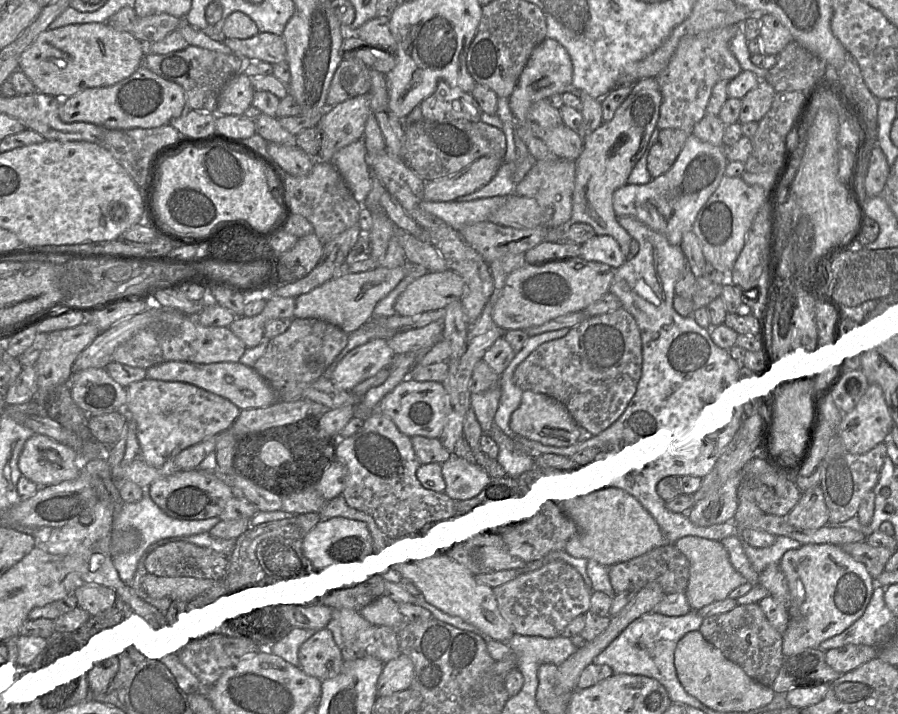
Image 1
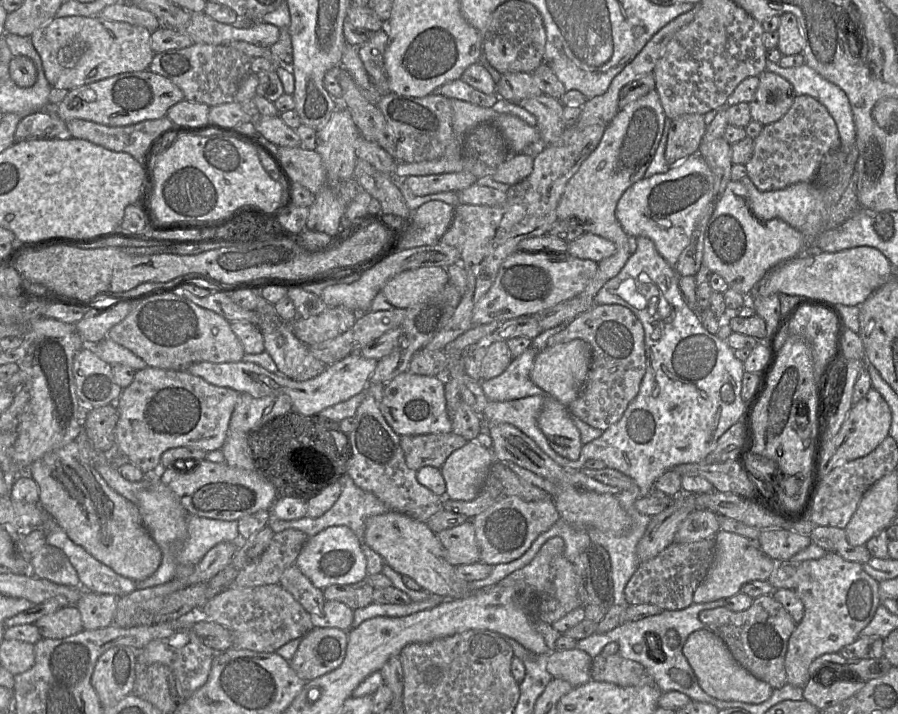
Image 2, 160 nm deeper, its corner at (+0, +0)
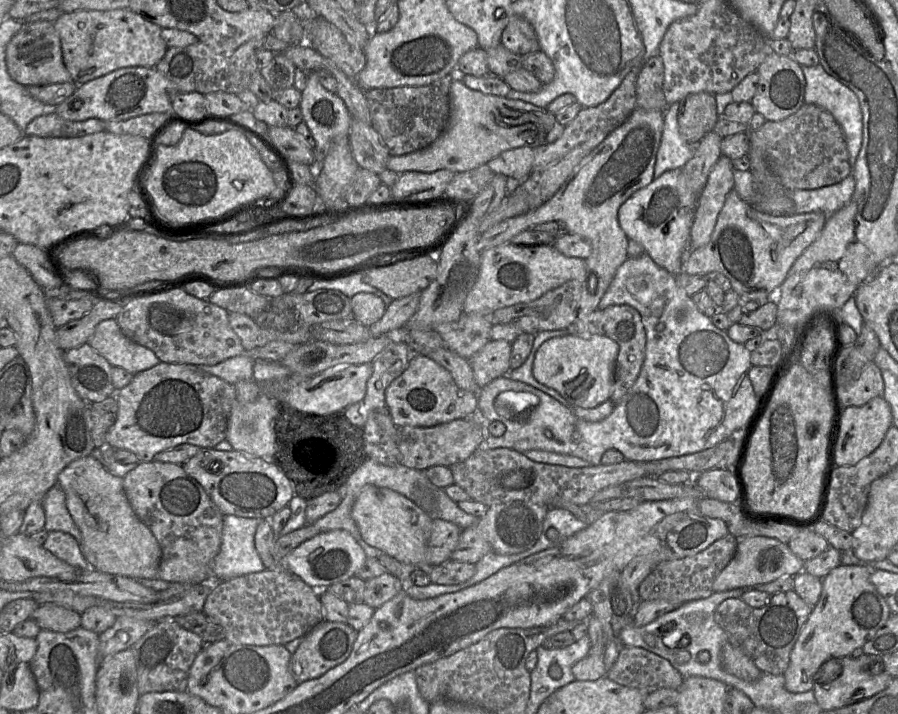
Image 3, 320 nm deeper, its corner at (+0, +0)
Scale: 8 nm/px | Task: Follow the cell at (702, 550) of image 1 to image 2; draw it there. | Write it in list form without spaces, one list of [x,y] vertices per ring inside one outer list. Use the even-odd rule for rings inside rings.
[[[719,530],[715,536],[714,560],[703,581],[693,594],[693,603],[707,603],[727,599],[738,594],[741,587],[752,581],[768,581],[778,562],[767,556],[757,542],[735,533]]]

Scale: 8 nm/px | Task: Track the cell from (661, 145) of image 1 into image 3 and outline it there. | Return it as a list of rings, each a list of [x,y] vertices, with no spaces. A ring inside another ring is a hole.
[[[692,93],[679,102],[679,132],[691,145],[697,145],[707,133],[714,130],[719,118],[715,94]]]

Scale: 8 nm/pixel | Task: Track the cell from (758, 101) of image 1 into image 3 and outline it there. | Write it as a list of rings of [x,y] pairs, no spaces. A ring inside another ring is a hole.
[[[772,52],[755,71],[759,75],[756,93],[750,101],[756,113],[760,113],[767,121],[781,121],[794,114],[804,103],[805,77],[802,66],[791,55],[779,55]]]

